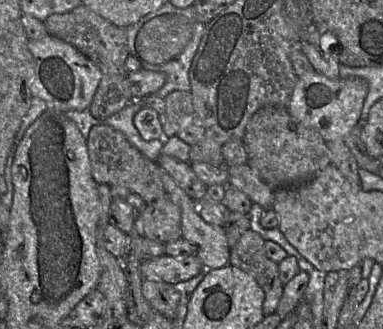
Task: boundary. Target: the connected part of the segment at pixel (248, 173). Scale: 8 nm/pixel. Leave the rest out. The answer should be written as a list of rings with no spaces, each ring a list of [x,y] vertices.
[[[248,163],[227,166],[228,183],[244,192],[248,198],[264,210],[272,209],[274,191],[254,172]]]

